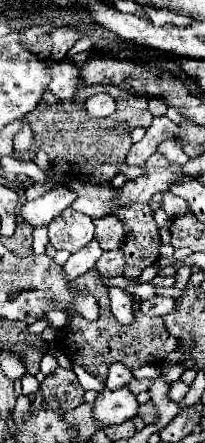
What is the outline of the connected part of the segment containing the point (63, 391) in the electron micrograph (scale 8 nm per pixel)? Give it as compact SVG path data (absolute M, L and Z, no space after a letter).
M58 367L40 383L40 391L44 399L48 399L50 395L58 395L62 411L70 411L84 403L84 389L80 387L72 369Z

